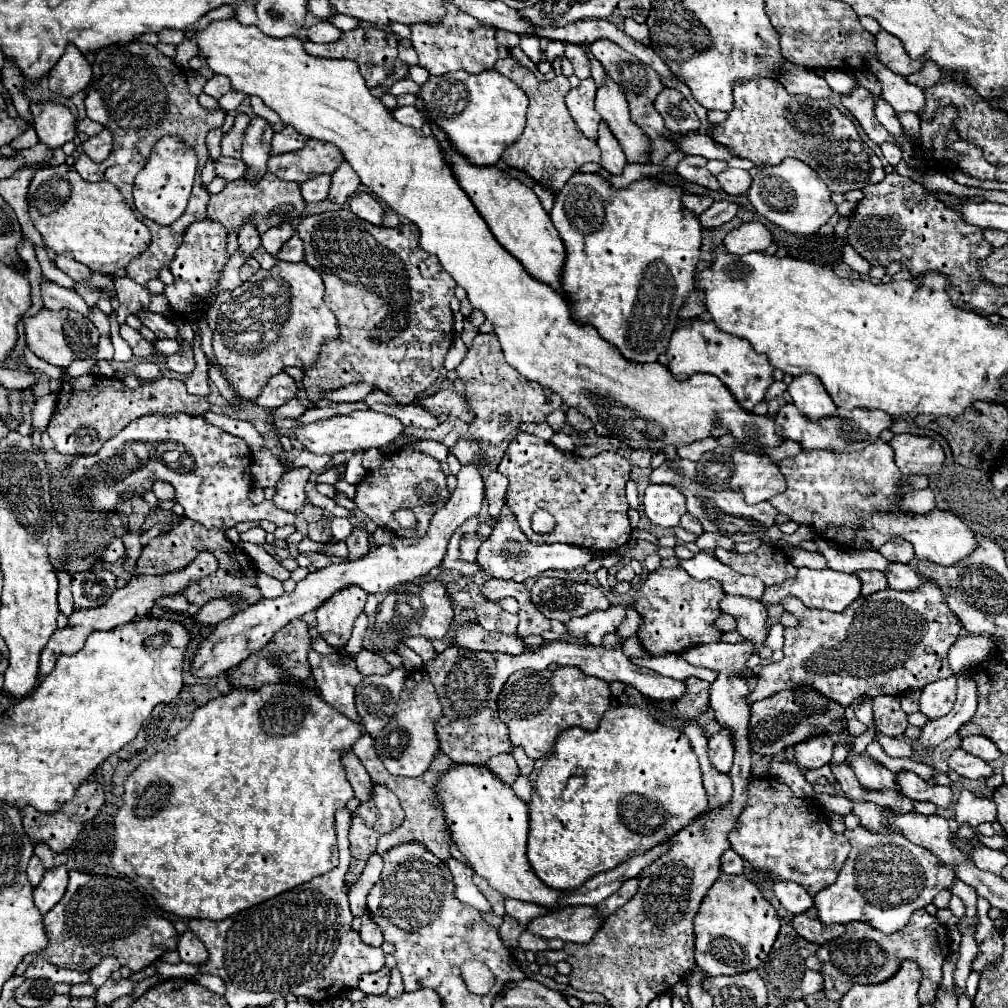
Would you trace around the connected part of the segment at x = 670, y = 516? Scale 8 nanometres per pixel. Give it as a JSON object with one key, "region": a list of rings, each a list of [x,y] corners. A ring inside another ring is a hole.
{"region":[[[650,484],[642,496],[646,516],[664,528],[680,524],[680,516],[686,514],[686,498],[680,490],[664,484]]]}

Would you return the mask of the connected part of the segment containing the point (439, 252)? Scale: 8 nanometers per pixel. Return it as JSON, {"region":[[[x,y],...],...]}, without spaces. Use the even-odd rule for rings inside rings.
{"region":[[[236,18],[214,20],[214,22],[210,22],[204,30],[196,30],[194,36],[192,36],[192,40],[198,44],[198,58],[202,60],[204,66],[208,66],[208,68],[212,70],[212,74],[228,76],[230,82],[232,82],[232,88],[244,92],[246,96],[260,96],[260,98],[264,100],[264,104],[266,104],[268,108],[272,108],[272,110],[282,118],[284,124],[296,128],[302,136],[306,136],[306,138],[316,138],[316,140],[320,140],[320,142],[330,142],[330,144],[334,144],[334,146],[344,154],[344,160],[354,168],[354,172],[360,176],[360,180],[362,180],[362,184],[364,184],[366,188],[370,188],[376,196],[380,196],[380,198],[382,198],[396,214],[408,218],[410,222],[414,222],[414,224],[420,228],[420,248],[422,248],[424,252],[428,252],[428,254],[438,256],[442,268],[448,270],[450,276],[456,280],[456,284],[462,286],[462,288],[466,290],[472,308],[480,310],[480,312],[486,316],[486,320],[490,320],[490,322],[494,324],[494,334],[498,336],[498,340],[500,340],[500,344],[502,344],[502,352],[504,352],[504,356],[506,356],[506,362],[508,362],[512,368],[516,368],[524,378],[536,380],[536,382],[542,384],[546,390],[552,390],[554,394],[558,394],[566,406],[572,406],[572,408],[576,408],[578,412],[582,412],[584,416],[588,416],[588,418],[594,422],[594,430],[596,430],[598,434],[618,438],[618,440],[622,440],[624,444],[628,444],[630,448],[654,450],[654,452],[658,452],[658,450],[662,450],[662,448],[666,448],[666,446],[674,446],[674,448],[688,446],[688,444],[692,444],[692,442],[696,442],[696,440],[708,438],[708,436],[712,434],[714,428],[726,428],[728,434],[732,434],[732,436],[736,438],[736,448],[738,448],[738,450],[744,450],[744,452],[760,452],[760,454],[762,454],[762,452],[766,452],[768,448],[778,448],[780,444],[786,442],[784,436],[778,436],[778,434],[776,434],[776,430],[774,430],[774,418],[772,418],[772,416],[768,416],[768,414],[756,416],[754,412],[748,412],[748,410],[740,408],[738,400],[732,398],[732,394],[728,392],[728,388],[724,388],[724,384],[722,384],[716,376],[712,376],[712,374],[696,374],[696,376],[690,376],[688,380],[682,380],[682,382],[680,382],[680,380],[674,380],[672,374],[668,372],[668,368],[662,366],[660,362],[654,362],[654,364],[632,364],[632,360],[624,360],[624,358],[620,356],[618,348],[614,348],[614,346],[608,344],[604,338],[600,338],[600,334],[596,332],[596,328],[592,328],[590,324],[578,324],[578,322],[574,322],[566,298],[560,296],[560,294],[558,294],[556,290],[552,290],[550,286],[546,286],[546,284],[534,280],[532,276],[528,276],[526,270],[522,268],[522,264],[520,264],[518,260],[514,260],[514,256],[508,254],[508,252],[500,246],[500,242],[494,238],[494,234],[492,234],[490,228],[486,226],[484,218],[480,216],[480,212],[478,212],[476,206],[472,204],[470,196],[460,188],[458,178],[454,176],[452,166],[448,164],[444,152],[442,152],[440,146],[438,146],[438,140],[436,140],[434,136],[422,136],[422,132],[416,130],[416,128],[412,128],[412,126],[400,124],[400,122],[394,118],[392,110],[388,110],[388,108],[382,104],[382,100],[376,98],[376,96],[372,96],[372,92],[366,88],[364,76],[360,76],[360,68],[358,68],[358,64],[356,64],[354,60],[348,60],[348,58],[338,58],[338,60],[332,60],[332,58],[316,58],[316,56],[304,52],[304,42],[302,42],[298,36],[286,36],[286,38],[280,38],[280,40],[278,40],[278,38],[270,38],[270,36],[266,36],[264,32],[260,32],[260,28],[256,28],[256,26],[244,26],[244,24],[240,24]]]}

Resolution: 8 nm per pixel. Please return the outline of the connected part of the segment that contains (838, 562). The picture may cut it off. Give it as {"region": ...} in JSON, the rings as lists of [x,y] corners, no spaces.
{"region":[[[816,540],[818,552],[826,556],[828,568],[840,570],[840,572],[858,572],[864,568],[874,568],[874,570],[888,570],[890,560],[884,560],[878,550],[854,550],[854,548],[844,548],[844,546],[830,546],[826,540]]]}

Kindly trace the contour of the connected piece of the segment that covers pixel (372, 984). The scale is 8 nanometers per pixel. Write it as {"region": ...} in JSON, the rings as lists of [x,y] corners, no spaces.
{"region":[[[382,968],[380,972],[374,972],[374,974],[364,974],[360,978],[360,984],[358,988],[366,994],[386,994],[386,988],[388,988],[388,982],[390,982],[390,968]]]}

